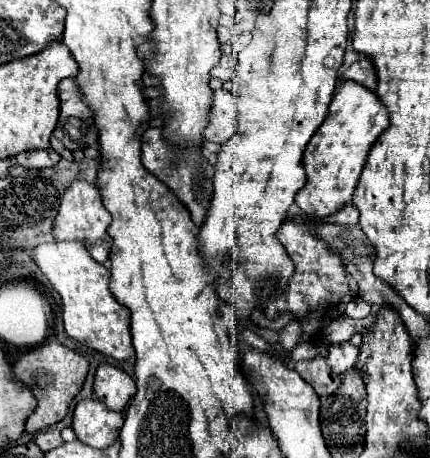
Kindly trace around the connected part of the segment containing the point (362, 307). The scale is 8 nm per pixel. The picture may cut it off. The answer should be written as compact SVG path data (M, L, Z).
M352 299L346 307L346 315L354 317L354 319L362 319L370 315L370 303L366 303L364 299Z

